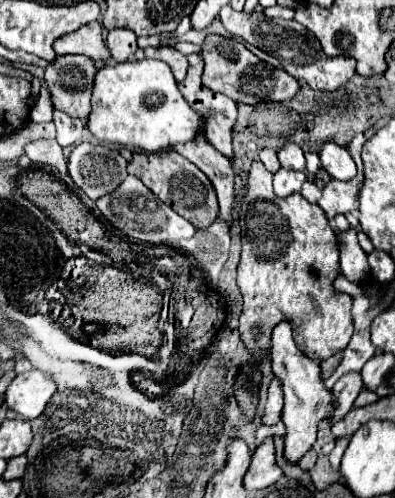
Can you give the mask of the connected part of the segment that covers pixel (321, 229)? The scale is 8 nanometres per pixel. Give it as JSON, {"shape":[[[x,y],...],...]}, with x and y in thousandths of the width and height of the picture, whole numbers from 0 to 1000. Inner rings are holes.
{"shape":[[[646,321],[630,341],[625,390],[610,402],[605,454],[610,454],[610,478],[615,478],[615,510],[600,538],[600,570],[615,590],[615,627],[605,643],[610,647],[605,667],[625,703],[635,707],[681,703],[686,663],[711,643],[737,647],[752,699],[787,723],[833,719],[858,703],[873,703],[894,671],[894,639],[889,639],[894,602],[884,590],[858,586],[843,574],[848,558],[858,554],[858,494],[853,494],[853,470],[833,454],[833,442],[823,438],[823,426],[813,422],[813,414],[777,406],[757,386],[727,398],[701,398],[691,386],[691,349],[681,349],[671,333],[661,333],[661,325]],[[787,534],[803,542],[808,550],[803,558],[787,558],[787,546],[782,546]]]}

